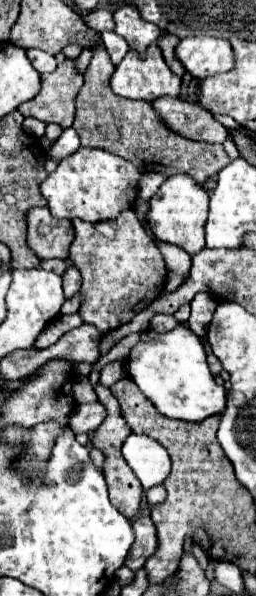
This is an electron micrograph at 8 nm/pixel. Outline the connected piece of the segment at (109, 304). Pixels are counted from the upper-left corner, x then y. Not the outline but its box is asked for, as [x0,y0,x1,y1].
[68,210,166,336]

